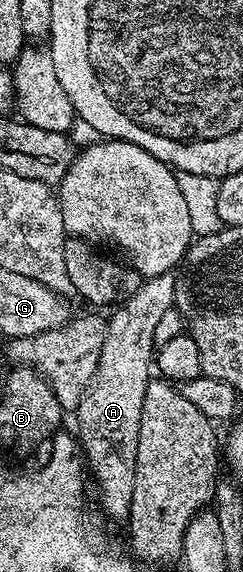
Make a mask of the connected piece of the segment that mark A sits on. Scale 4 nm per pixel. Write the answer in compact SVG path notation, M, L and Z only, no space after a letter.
M175 272L141 280L138 291L111 310L96 377L82 403L74 410L74 433L80 442L87 472L96 476L100 505L106 516L120 522L127 518L130 499L134 495L138 427L142 423L142 399L146 397L146 387L154 369L158 319L175 306L177 280Z

